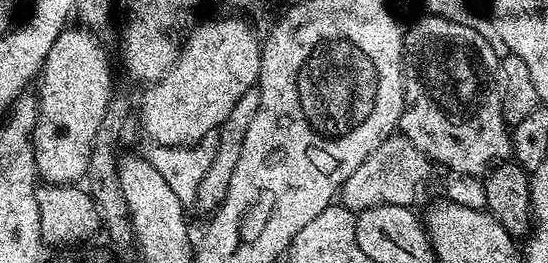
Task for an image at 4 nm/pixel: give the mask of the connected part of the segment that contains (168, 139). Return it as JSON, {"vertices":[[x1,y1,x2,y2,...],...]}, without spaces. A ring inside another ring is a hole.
{"vertices":[[206,20,203,24,195,23,189,29,188,35,185,37,184,43,178,53,178,60,168,70,168,74,164,74,164,78,160,78,154,84,149,85,145,89,146,93,142,96,142,128,151,136,154,144,163,144,164,146,172,146,173,148,185,148,191,144,205,141,206,135,217,133,222,123,228,118,228,113,232,111,232,106,236,106,236,101,244,94,248,94,250,88,255,87,258,83,258,75,260,74,260,58,262,57,262,40,257,36,248,25,242,20]]}

